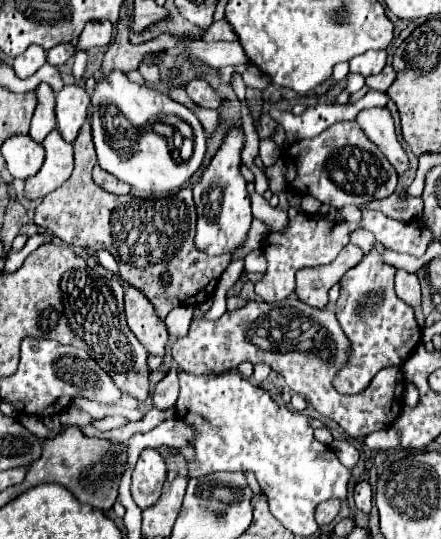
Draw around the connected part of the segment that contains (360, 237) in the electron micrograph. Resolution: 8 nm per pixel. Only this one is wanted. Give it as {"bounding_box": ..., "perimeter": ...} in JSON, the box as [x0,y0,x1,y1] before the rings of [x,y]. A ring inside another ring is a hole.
{"bounding_box":[350,228,376,254],"perimeter":[[[360,228],[351,233],[350,242],[362,248],[364,254],[368,254],[376,243],[376,239],[371,232]]]}

